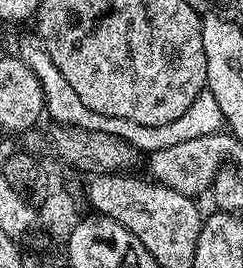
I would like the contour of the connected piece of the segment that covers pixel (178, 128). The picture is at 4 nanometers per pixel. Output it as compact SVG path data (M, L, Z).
M31 32L31 34L25 35L19 42L17 54L25 64L29 64L29 68L33 68L37 80L41 80L41 88L45 92L45 104L47 105L45 114L48 119L51 118L52 123L73 128L85 128L93 132L109 132L113 136L125 140L140 152L150 152L160 150L163 146L181 144L181 140L197 140L197 136L218 134L224 129L223 113L217 100L210 92L199 94L197 100L189 106L189 112L185 112L185 116L173 120L173 124L142 126L133 124L133 120L121 120L117 116L101 116L97 112L93 112L93 108L88 108L81 100L81 96L77 96L77 91L69 84L69 80L65 80L65 76L61 76L57 64L53 64L53 60L49 60L49 52L45 52L43 41L40 40L38 33Z

